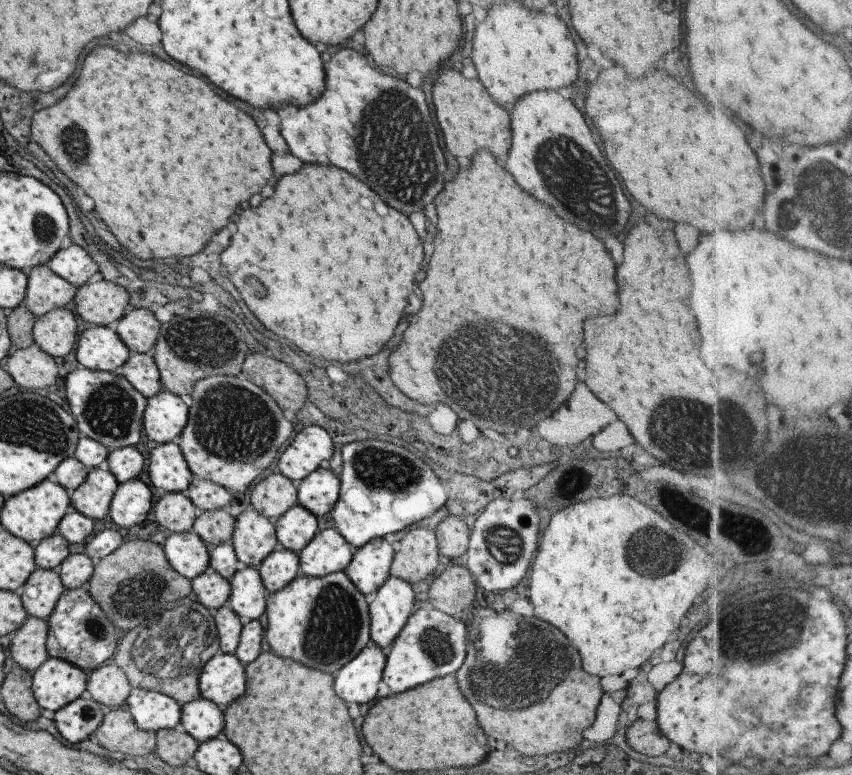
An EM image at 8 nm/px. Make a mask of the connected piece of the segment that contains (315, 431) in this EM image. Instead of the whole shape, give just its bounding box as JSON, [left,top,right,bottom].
[278,426,334,481]

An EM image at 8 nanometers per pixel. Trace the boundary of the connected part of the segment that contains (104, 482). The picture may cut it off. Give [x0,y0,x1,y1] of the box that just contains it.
[70,466,119,520]

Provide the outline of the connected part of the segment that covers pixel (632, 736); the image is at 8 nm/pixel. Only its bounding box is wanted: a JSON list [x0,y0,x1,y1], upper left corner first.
[626,718,670,756]

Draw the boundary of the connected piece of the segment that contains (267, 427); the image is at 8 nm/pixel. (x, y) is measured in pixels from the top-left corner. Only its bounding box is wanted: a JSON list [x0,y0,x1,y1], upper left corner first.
[180,375,294,494]

